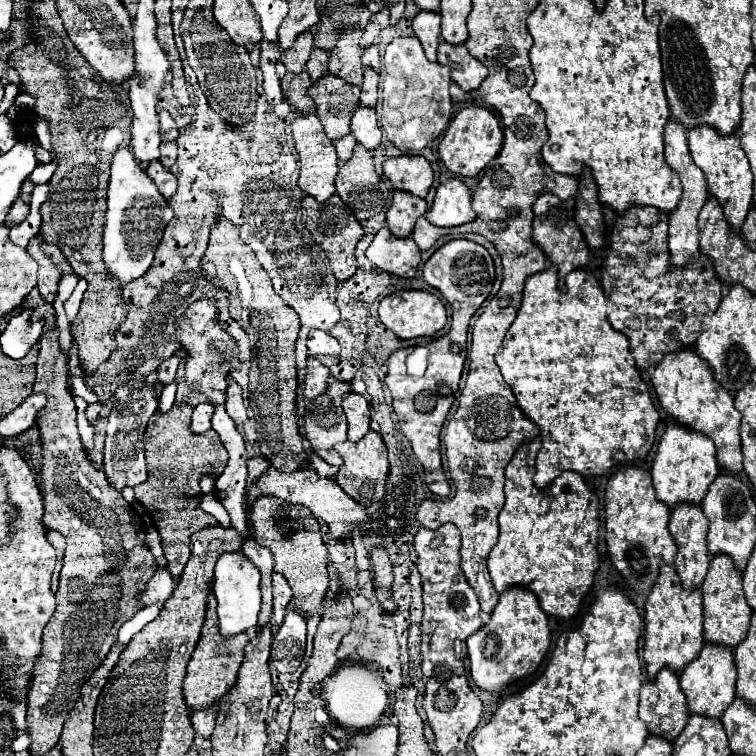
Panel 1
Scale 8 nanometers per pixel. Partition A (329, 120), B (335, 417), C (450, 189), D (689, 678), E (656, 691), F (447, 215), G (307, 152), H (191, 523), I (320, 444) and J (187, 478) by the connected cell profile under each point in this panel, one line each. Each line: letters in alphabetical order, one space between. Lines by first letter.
A
B I
C F
D
E
G
H J

